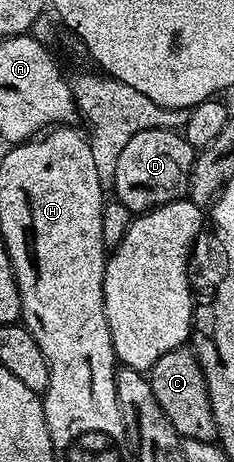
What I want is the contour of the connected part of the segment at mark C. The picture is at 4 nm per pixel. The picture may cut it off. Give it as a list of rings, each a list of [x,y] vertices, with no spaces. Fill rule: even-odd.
[[[191,347],[175,348],[170,350],[170,354],[162,354],[162,358],[154,362],[150,379],[158,406],[162,406],[166,418],[170,418],[174,430],[180,437],[186,440],[215,441],[217,439],[208,383],[200,360]]]

